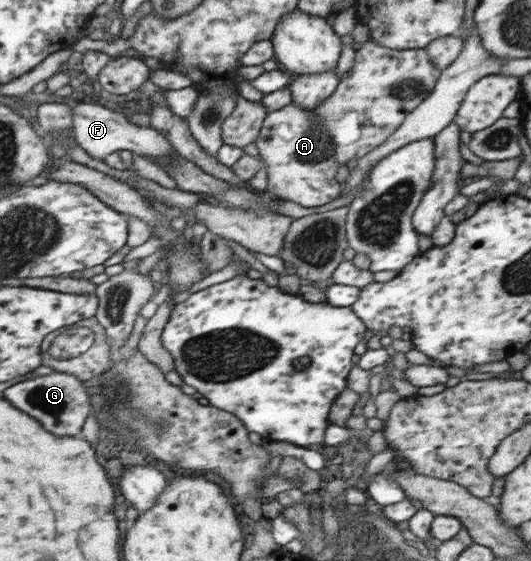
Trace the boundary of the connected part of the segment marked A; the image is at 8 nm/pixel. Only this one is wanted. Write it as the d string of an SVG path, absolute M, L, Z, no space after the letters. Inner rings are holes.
M365 42L355 52L353 67L340 79L335 93L327 97L315 109L300 110L293 102L277 111L266 114L261 131L254 141L259 149L258 157L266 165L268 188L267 196L298 203L303 207L325 205L340 196L337 172L340 167L351 165L383 145L393 135L403 120L434 88L441 70L437 69L428 57L426 49L394 50L377 42Z

